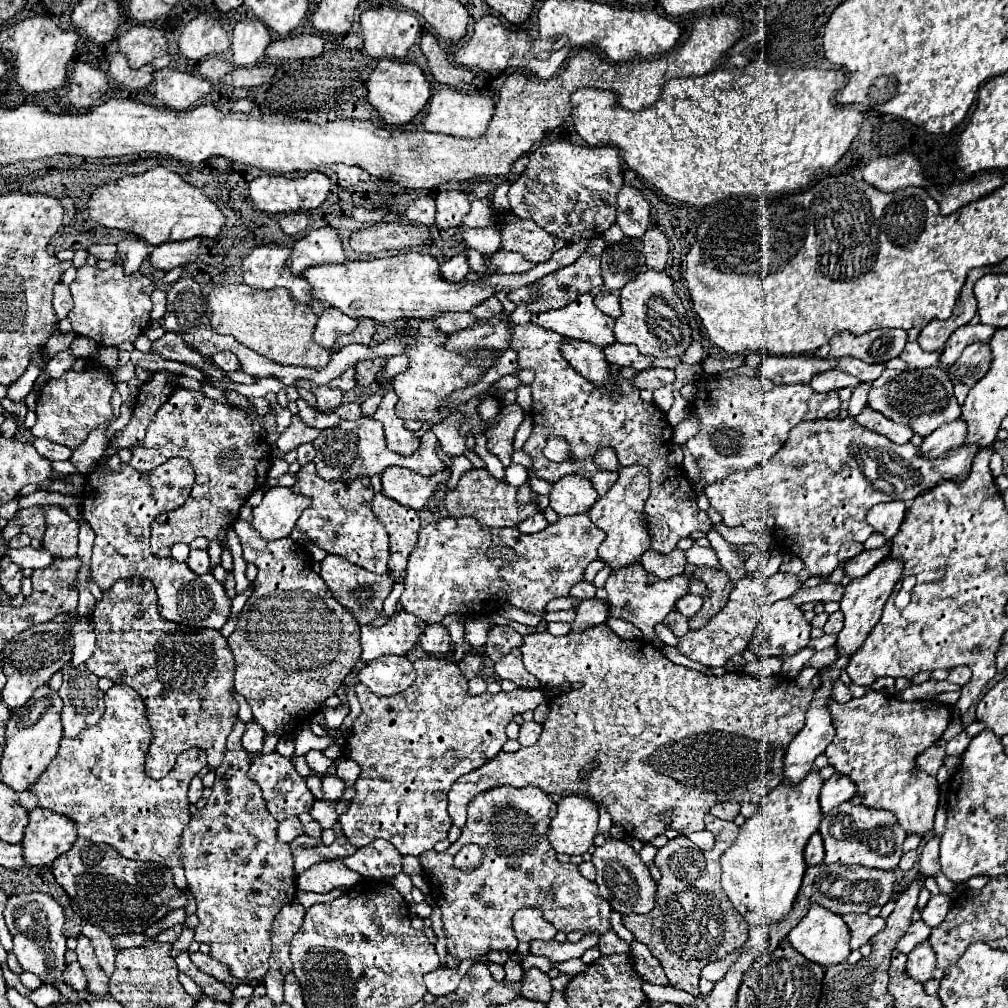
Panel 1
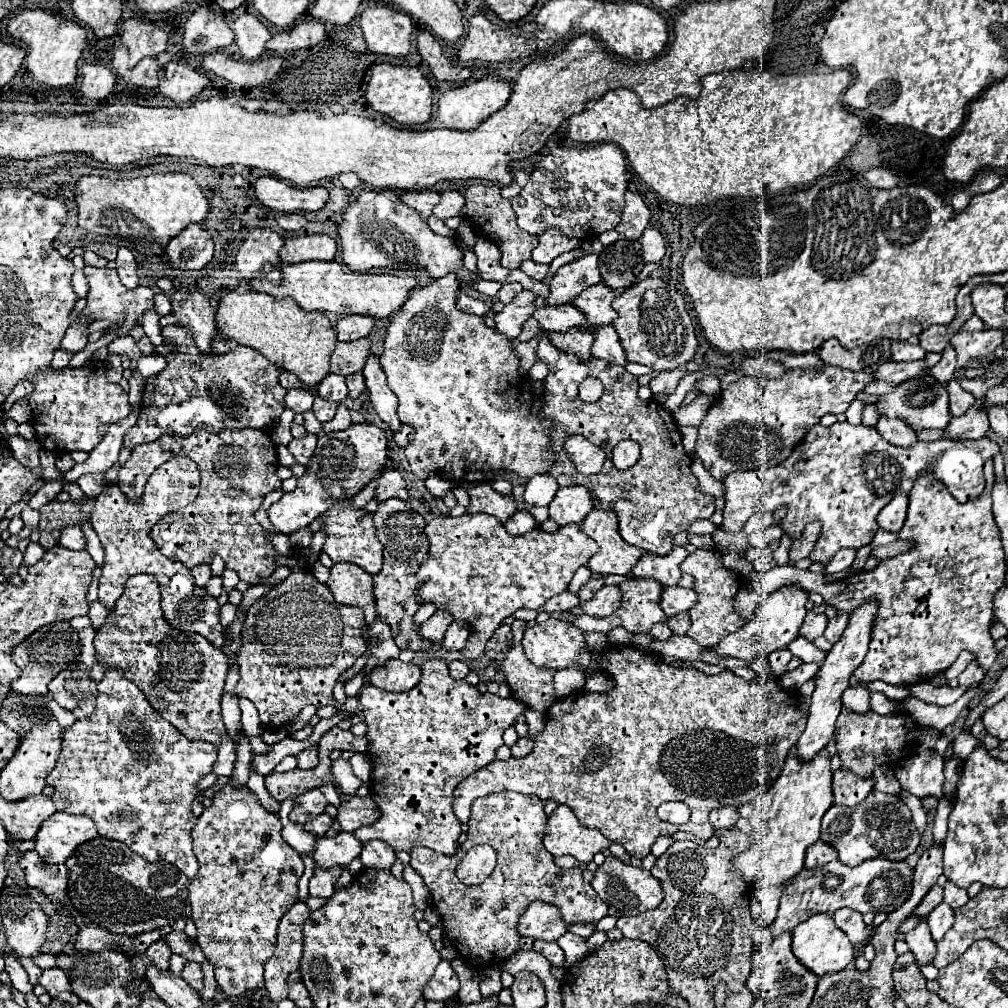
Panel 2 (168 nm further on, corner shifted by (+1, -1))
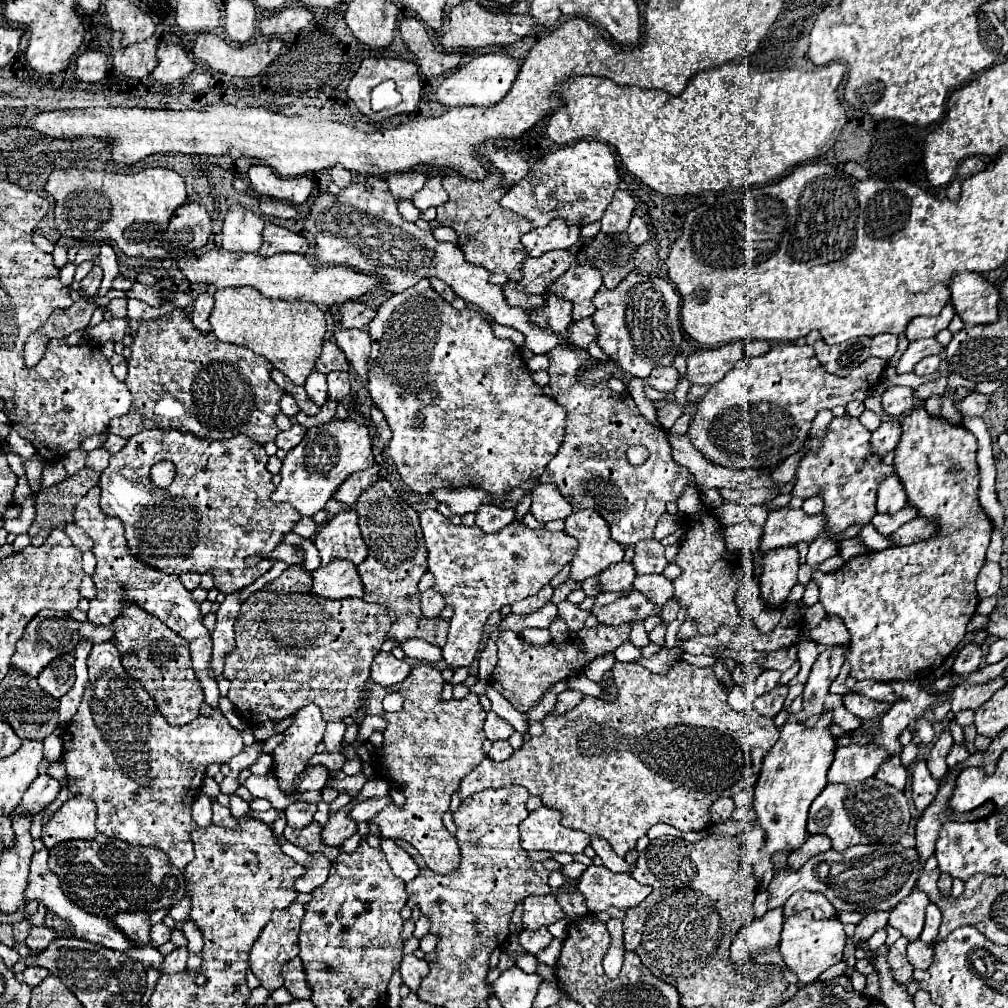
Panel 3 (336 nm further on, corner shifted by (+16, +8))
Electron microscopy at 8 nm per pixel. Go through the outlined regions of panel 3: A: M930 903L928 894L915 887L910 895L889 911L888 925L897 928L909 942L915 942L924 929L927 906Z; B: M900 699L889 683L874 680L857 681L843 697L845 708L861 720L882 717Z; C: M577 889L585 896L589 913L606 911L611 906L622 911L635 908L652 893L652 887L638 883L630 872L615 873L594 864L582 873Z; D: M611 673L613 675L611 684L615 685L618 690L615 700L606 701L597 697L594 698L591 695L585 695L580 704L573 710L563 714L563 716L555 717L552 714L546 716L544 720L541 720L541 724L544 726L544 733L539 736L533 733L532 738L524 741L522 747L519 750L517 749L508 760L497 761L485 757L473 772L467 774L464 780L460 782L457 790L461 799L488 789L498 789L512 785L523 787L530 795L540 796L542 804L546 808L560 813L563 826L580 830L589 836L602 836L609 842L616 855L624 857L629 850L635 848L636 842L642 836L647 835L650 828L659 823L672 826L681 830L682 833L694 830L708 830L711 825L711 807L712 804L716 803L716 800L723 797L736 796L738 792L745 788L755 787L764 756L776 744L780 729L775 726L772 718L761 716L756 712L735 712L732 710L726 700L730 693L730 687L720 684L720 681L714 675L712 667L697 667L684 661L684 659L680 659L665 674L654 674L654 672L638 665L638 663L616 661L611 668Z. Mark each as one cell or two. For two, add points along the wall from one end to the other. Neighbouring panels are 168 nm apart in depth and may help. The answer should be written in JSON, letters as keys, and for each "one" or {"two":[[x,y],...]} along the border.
{"A":"one","B":{"two":[[848,693],[852,691],[859,692],[870,698],[889,702],[893,705]]},"C":"one","D":"one"}

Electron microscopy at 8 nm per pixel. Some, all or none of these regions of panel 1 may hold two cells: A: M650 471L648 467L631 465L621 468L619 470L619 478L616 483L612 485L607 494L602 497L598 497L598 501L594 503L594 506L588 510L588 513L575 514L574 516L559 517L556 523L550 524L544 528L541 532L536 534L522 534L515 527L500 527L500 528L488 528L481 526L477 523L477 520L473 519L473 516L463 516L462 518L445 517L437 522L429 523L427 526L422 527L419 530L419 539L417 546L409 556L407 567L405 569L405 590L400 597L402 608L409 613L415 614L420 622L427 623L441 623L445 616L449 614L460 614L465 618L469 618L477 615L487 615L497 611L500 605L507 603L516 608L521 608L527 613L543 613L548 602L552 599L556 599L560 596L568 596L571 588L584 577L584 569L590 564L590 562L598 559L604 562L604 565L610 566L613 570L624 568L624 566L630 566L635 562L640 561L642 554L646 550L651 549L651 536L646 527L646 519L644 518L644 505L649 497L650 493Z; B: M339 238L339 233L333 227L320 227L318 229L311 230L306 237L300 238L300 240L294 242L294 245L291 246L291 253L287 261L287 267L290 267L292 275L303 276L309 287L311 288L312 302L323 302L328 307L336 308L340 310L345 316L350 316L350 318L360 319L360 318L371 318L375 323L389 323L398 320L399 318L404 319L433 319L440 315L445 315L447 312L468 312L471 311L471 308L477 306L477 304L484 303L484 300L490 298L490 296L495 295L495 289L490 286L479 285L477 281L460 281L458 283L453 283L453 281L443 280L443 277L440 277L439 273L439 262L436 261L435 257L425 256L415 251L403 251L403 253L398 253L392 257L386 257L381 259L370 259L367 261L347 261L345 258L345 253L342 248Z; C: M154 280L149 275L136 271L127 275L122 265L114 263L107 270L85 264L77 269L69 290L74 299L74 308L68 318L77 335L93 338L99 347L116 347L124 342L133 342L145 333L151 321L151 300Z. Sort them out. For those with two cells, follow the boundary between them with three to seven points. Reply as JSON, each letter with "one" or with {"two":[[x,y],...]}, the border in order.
{"A":{"two":[[587,513],[589,519],[605,536],[597,548],[597,558]]},"B":{"two":[[346,261],[312,265],[302,275]]},"C":"one"}

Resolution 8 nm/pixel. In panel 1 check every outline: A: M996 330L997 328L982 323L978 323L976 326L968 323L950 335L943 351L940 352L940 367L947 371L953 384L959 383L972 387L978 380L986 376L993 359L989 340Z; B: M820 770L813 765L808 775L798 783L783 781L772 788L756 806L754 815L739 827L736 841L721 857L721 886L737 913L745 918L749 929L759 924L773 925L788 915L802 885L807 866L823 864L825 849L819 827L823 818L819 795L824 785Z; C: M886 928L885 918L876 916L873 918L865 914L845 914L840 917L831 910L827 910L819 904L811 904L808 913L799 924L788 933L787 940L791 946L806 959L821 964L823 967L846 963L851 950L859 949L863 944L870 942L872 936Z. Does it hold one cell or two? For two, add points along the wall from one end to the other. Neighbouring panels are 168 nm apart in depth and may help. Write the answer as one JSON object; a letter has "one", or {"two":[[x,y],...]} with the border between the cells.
{"A":{"two":[[988,343],[971,343],[946,370]]},"B":{"two":[[818,832],[816,831],[806,841],[804,846],[802,855],[807,865]]},"C":{"two":[[843,917],[848,933],[851,949]]}}

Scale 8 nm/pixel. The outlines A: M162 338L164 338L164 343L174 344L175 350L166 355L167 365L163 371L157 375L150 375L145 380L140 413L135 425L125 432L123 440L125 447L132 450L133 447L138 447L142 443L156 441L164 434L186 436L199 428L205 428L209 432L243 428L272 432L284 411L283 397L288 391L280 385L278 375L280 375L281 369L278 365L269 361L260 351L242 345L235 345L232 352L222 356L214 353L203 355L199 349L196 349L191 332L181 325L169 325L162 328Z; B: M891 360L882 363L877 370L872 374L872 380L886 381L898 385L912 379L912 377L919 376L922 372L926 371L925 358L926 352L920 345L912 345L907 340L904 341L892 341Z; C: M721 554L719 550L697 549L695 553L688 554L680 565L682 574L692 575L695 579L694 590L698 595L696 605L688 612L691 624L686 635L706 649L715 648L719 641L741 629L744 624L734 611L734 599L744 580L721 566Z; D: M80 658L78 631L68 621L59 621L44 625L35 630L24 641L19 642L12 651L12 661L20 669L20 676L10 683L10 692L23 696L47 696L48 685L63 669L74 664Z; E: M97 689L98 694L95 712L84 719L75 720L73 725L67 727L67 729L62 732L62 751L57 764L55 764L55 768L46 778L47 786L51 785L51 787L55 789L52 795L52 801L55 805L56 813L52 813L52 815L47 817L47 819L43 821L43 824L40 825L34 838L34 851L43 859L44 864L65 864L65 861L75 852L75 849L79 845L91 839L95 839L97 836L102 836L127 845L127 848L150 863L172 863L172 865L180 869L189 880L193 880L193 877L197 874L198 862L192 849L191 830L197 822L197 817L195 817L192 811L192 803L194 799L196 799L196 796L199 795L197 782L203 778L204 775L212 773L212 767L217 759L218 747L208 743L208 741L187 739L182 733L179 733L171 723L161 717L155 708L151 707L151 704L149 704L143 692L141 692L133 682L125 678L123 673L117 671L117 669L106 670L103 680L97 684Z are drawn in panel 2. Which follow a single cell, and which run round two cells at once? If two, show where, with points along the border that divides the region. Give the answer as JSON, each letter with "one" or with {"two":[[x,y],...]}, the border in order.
{"A":"one","B":{"two":[[922,360],[906,361],[890,361]]},"C":"one","D":"one","E":{"two":[[56,811],[85,814],[94,823],[94,827],[99,835]]}}

